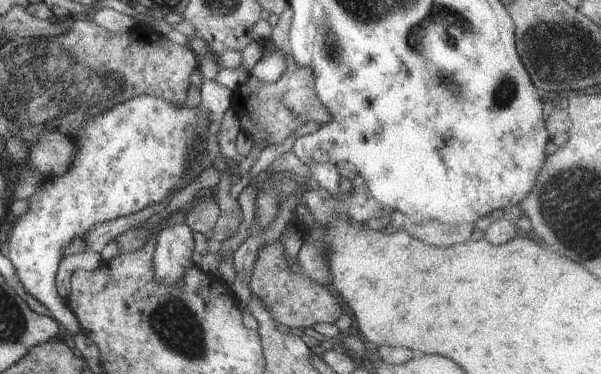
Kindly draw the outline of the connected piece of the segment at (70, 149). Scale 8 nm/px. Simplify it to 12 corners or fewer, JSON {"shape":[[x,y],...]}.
{"shape":[[45,131],[30,145],[25,165],[45,178],[67,173],[75,139]]}

